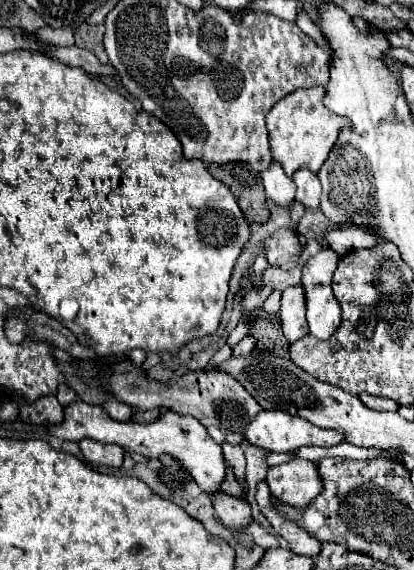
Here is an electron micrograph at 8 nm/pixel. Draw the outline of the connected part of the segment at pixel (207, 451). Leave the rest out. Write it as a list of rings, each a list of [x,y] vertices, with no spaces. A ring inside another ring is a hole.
[[[76,401],[64,409],[64,423],[60,425],[50,425],[50,433],[60,439],[70,439],[70,441],[80,441],[84,437],[96,439],[100,443],[116,443],[124,449],[136,451],[146,455],[148,459],[158,459],[162,453],[172,455],[176,461],[180,461],[186,471],[194,477],[194,481],[200,485],[200,489],[206,495],[214,495],[220,491],[220,485],[226,481],[226,459],[222,453],[222,443],[228,441],[232,445],[240,445],[244,439],[238,433],[228,433],[224,435],[216,427],[206,427],[198,423],[198,419],[184,417],[174,411],[166,411],[160,419],[148,425],[138,425],[138,423],[122,423],[112,419],[102,407],[88,405],[84,401]],[[220,443],[220,445],[218,445]]]

